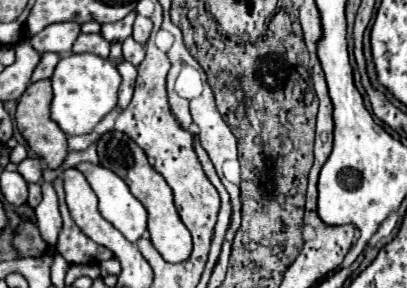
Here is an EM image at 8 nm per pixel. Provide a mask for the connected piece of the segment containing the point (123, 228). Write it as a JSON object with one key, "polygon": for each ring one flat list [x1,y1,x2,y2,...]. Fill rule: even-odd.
{"polygon":[[82,162,76,166,92,186,100,202,100,214,112,222,130,242,146,232,146,208,132,196,126,182,104,166]]}

